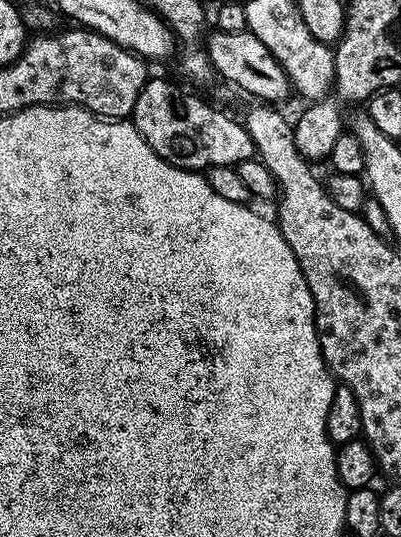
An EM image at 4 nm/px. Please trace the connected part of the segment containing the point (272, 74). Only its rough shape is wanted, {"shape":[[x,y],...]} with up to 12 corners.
{"shape":[[211,30],[215,72],[255,100],[278,105],[290,78],[250,30]]}

